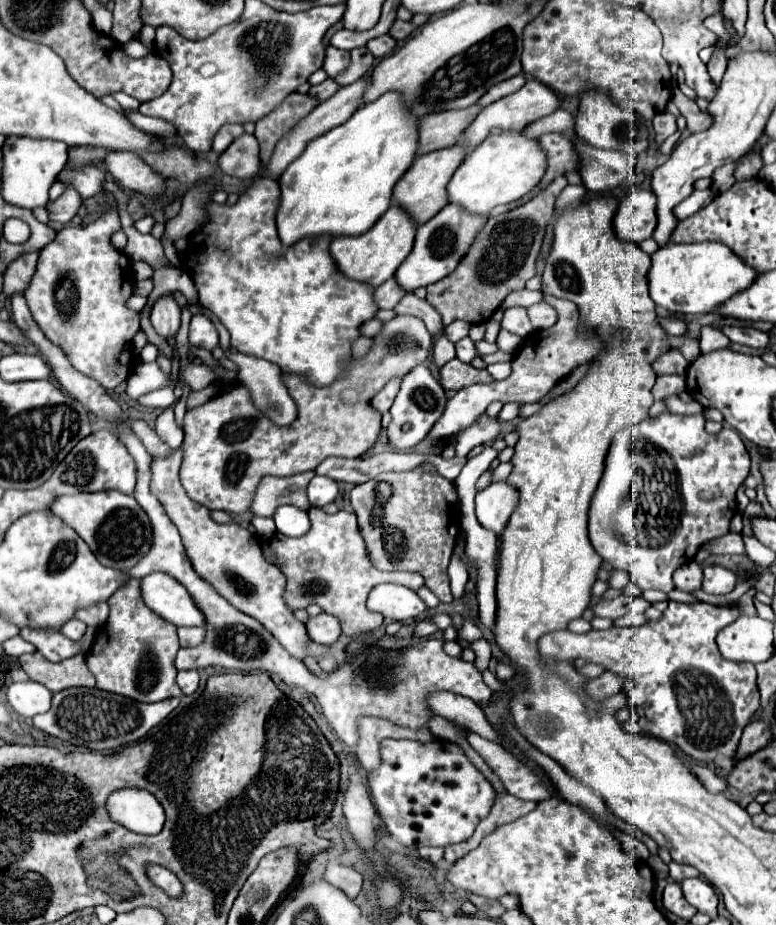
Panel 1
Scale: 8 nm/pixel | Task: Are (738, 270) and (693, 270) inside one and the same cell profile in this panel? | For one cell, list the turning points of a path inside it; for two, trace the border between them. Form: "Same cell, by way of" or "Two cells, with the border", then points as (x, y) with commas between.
Same cell, by way of (715, 267)

